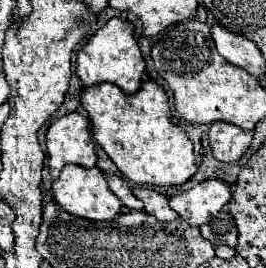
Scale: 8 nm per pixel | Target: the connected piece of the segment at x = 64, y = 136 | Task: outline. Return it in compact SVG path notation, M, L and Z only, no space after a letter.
M83 110L69 112L55 120L47 130L47 154L49 170L53 178L59 178L65 164L95 166L95 142L89 130L89 118Z

